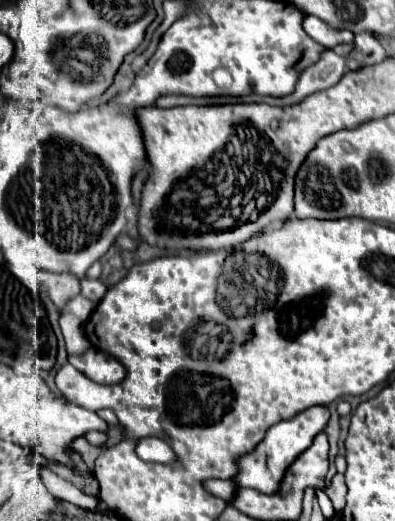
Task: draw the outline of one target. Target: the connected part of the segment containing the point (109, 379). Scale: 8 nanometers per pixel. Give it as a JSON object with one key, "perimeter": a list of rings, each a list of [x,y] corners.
{"perimeter":[[[89,349],[87,353],[77,357],[69,357],[69,363],[81,373],[85,373],[91,381],[101,385],[119,383],[125,377],[125,369],[117,359],[95,349]]]}

